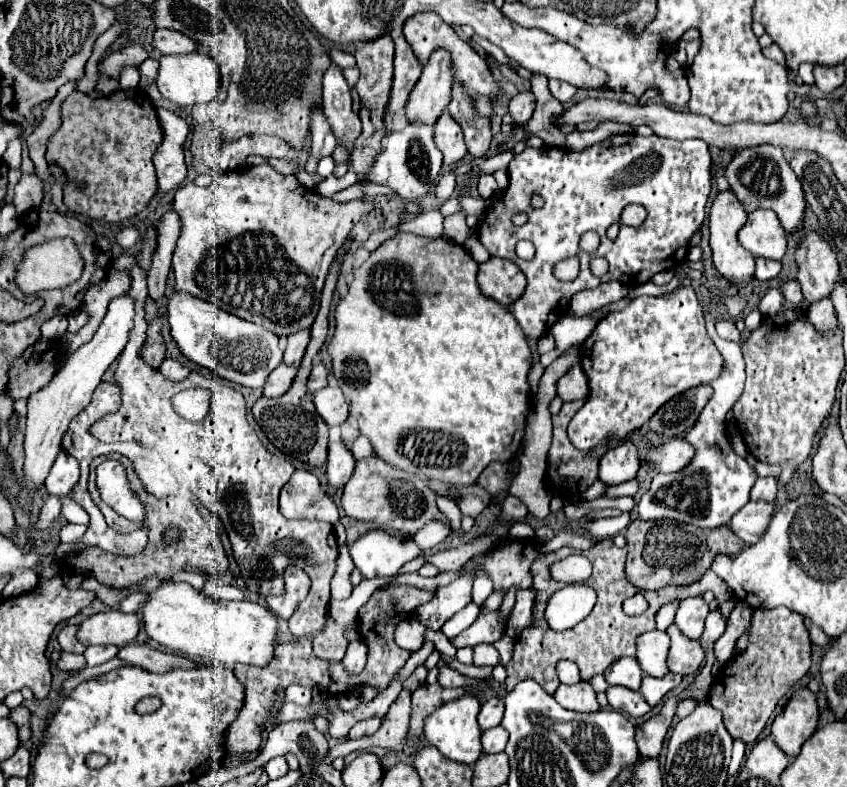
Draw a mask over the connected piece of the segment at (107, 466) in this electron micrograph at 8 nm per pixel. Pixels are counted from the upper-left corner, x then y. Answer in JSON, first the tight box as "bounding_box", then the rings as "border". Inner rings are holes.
{"bounding_box":[97,460,145,522],"border":[[[105,460],[97,468],[97,488],[101,498],[121,516],[143,522],[145,520],[145,506],[139,496],[129,488],[127,472],[121,462]]]}

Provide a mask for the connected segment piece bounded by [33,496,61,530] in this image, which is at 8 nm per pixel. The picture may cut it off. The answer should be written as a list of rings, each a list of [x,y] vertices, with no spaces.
[[[49,496],[45,506],[39,512],[39,520],[33,524],[33,530],[45,530],[51,526],[51,522],[61,514],[61,502],[55,496]]]

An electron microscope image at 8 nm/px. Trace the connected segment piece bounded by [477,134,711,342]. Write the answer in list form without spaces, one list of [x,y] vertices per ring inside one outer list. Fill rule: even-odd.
[[[655,134],[609,136],[581,152],[553,146],[525,148],[511,160],[507,172],[509,186],[503,198],[485,208],[477,238],[491,256],[515,262],[527,276],[527,288],[511,306],[511,312],[523,328],[525,338],[533,342],[547,334],[553,322],[569,312],[569,300],[573,294],[611,280],[625,284],[625,288],[637,288],[651,280],[653,274],[677,268],[677,260],[683,264],[689,254],[689,240],[701,230],[705,204],[711,194],[711,154],[707,144],[703,140],[677,142]],[[533,196],[543,198],[541,208],[531,204]],[[633,202],[645,206],[645,222],[637,228],[621,226],[619,236],[609,240],[605,234],[607,228],[619,222],[621,210]],[[519,212],[527,214],[527,222],[523,226],[515,226],[511,222],[513,214]],[[587,230],[601,234],[599,250],[591,254],[579,248],[579,236]],[[519,240],[533,242],[533,260],[521,260],[515,254],[515,244]],[[573,256],[581,262],[579,276],[573,282],[557,280],[553,274],[555,264]],[[599,256],[609,262],[609,274],[603,278],[595,278],[589,268],[589,262]]]

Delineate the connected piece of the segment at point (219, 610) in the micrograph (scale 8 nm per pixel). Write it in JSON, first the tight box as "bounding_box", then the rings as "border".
{"bounding_box":[137,582,277,666],"border":[[[163,582],[159,588],[147,592],[147,600],[137,612],[143,616],[149,638],[175,652],[197,656],[203,662],[265,666],[273,656],[277,618],[251,600],[213,600],[187,582]]]}

